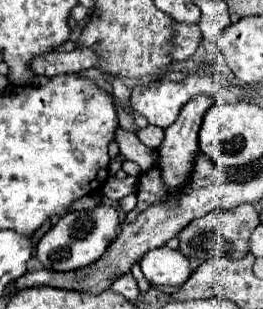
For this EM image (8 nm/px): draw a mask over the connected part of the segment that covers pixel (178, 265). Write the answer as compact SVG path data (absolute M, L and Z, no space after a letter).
M167 247L151 249L139 265L145 279L159 287L181 287L191 275L189 259Z

